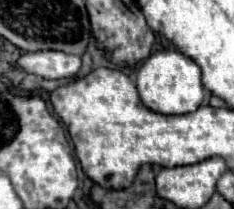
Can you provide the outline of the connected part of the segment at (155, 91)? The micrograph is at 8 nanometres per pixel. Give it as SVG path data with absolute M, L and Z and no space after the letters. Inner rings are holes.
M160 50L160 52L154 52L150 58L146 58L136 74L136 86L142 102L150 110L160 114L194 112L204 100L202 72L198 64L178 50Z

